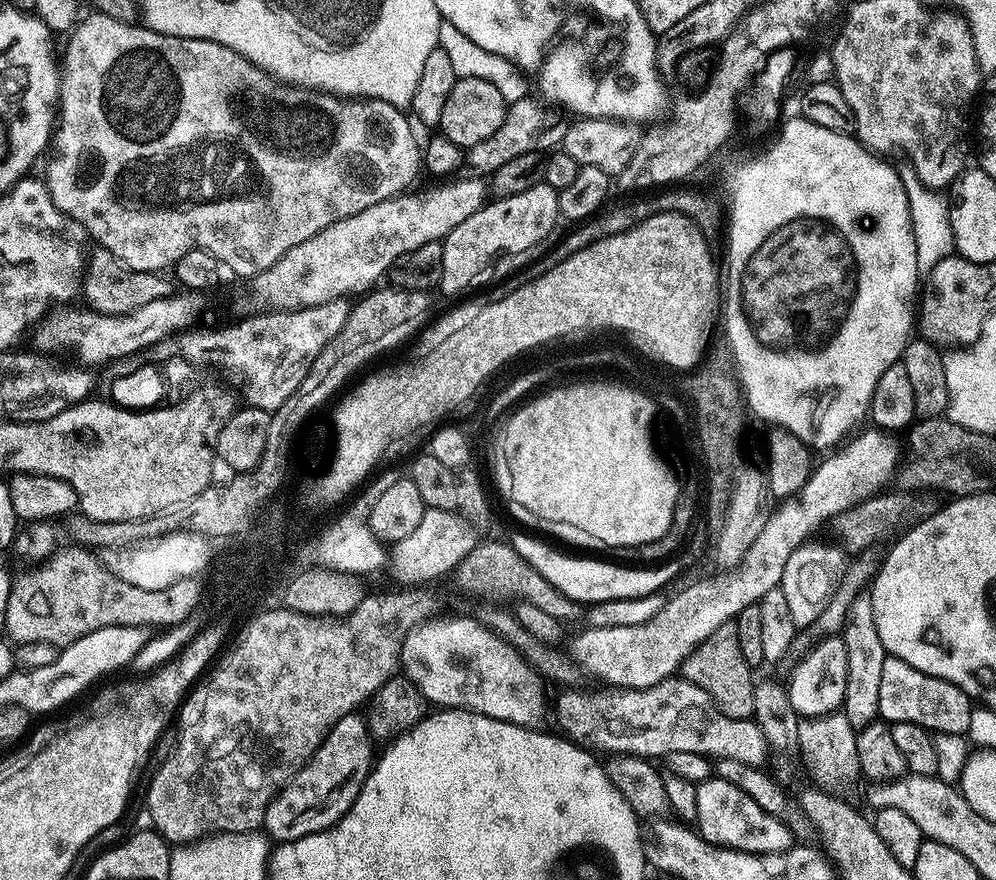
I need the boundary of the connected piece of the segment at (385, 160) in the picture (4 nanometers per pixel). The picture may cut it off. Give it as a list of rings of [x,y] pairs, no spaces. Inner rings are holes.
[[[85,15],[72,29],[67,37],[68,49],[62,52],[58,127],[54,132],[54,151],[48,164],[46,183],[50,198],[54,198],[54,206],[79,222],[95,243],[97,240],[101,249],[114,254],[117,260],[135,272],[163,273],[163,268],[171,269],[182,254],[201,248],[217,256],[225,269],[233,268],[240,276],[259,277],[288,250],[314,238],[331,224],[392,196],[407,193],[416,175],[421,175],[422,144],[419,139],[416,141],[413,121],[401,109],[390,106],[390,102],[345,98],[323,90],[303,88],[299,84],[288,84],[242,54],[213,40],[167,36],[149,26],[139,28],[136,22],[123,24],[109,16],[91,15]]]

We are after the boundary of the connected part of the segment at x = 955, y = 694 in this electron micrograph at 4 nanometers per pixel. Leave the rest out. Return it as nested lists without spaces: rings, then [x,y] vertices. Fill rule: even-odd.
[[[885,655],[882,662],[882,682],[878,689],[878,710],[892,724],[910,723],[928,729],[933,734],[945,732],[964,736],[970,726],[974,701],[958,686],[942,678],[934,678],[922,670],[914,670],[896,656]]]

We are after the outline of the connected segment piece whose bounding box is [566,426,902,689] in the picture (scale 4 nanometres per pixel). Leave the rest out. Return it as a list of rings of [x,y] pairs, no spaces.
[[[875,426],[865,427],[856,435],[813,467],[812,476],[804,484],[804,504],[799,504],[799,499],[789,499],[765,519],[754,546],[750,546],[738,570],[724,575],[728,577],[696,580],[677,596],[669,595],[660,613],[642,626],[585,627],[585,632],[574,637],[572,645],[566,648],[572,663],[581,673],[589,672],[594,679],[601,680],[601,685],[613,688],[646,689],[675,677],[692,652],[718,626],[739,616],[746,606],[759,604],[766,593],[780,586],[790,554],[809,543],[827,520],[835,521],[848,509],[871,500],[889,487],[887,484],[894,480],[902,464],[900,444],[892,437],[895,435]]]

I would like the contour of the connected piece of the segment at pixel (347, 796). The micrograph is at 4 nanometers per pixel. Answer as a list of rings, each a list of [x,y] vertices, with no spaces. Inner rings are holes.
[[[354,711],[338,721],[322,746],[318,746],[311,762],[268,803],[264,809],[262,828],[273,841],[297,840],[326,830],[331,824],[338,823],[350,810],[372,772],[374,763],[373,733],[369,721],[367,724],[360,715],[359,711]]]

